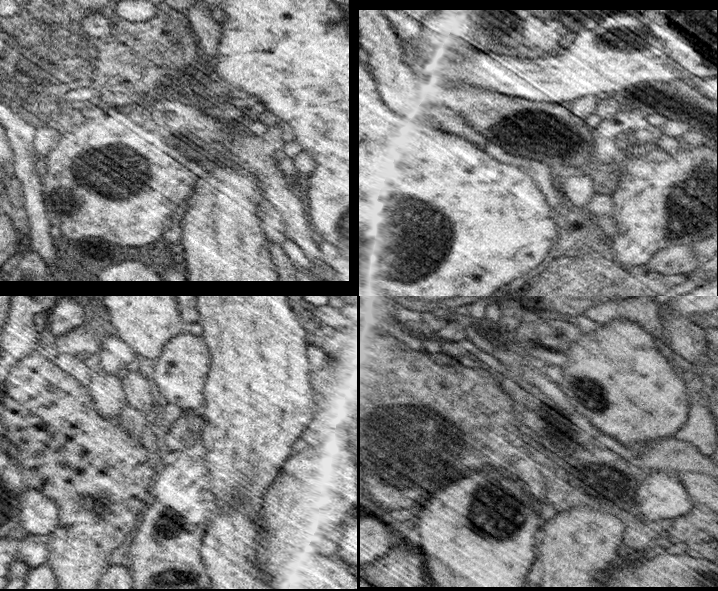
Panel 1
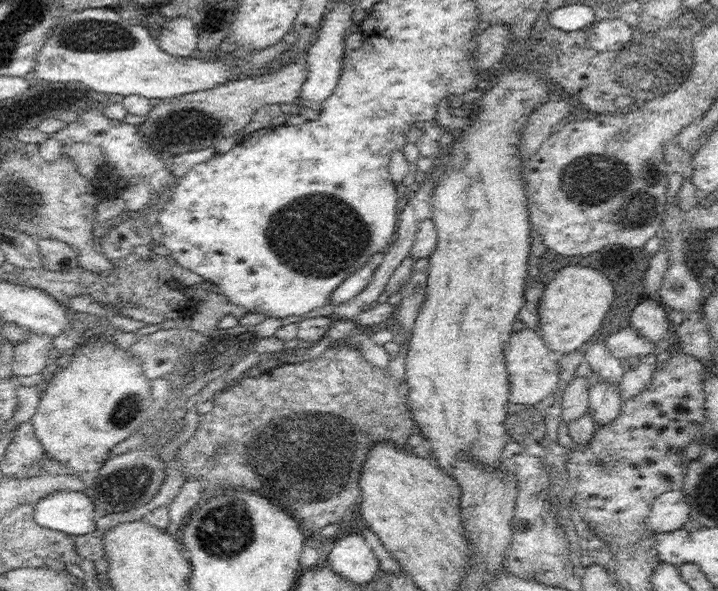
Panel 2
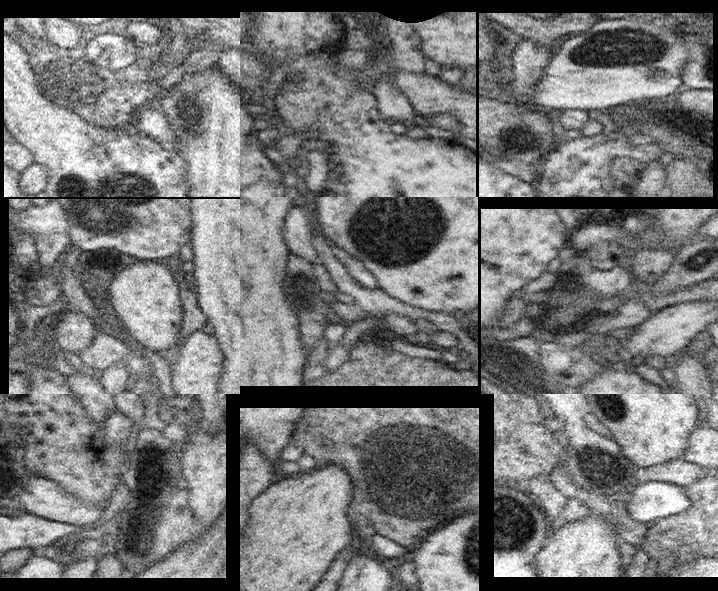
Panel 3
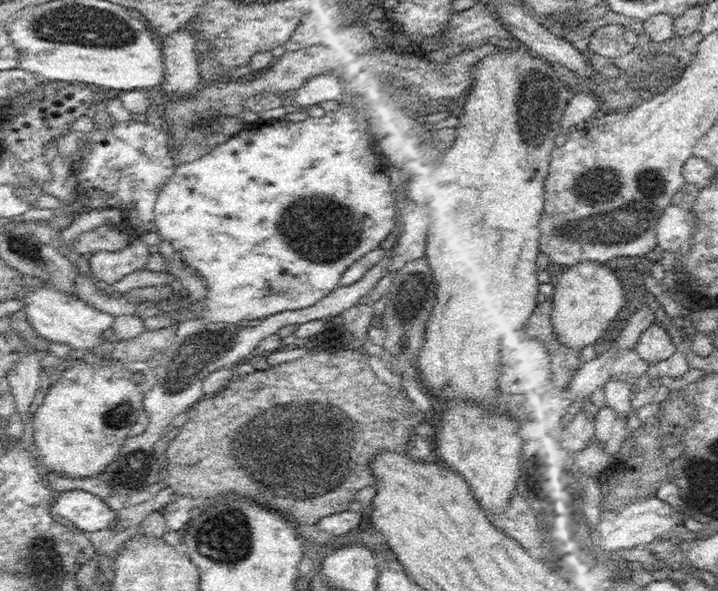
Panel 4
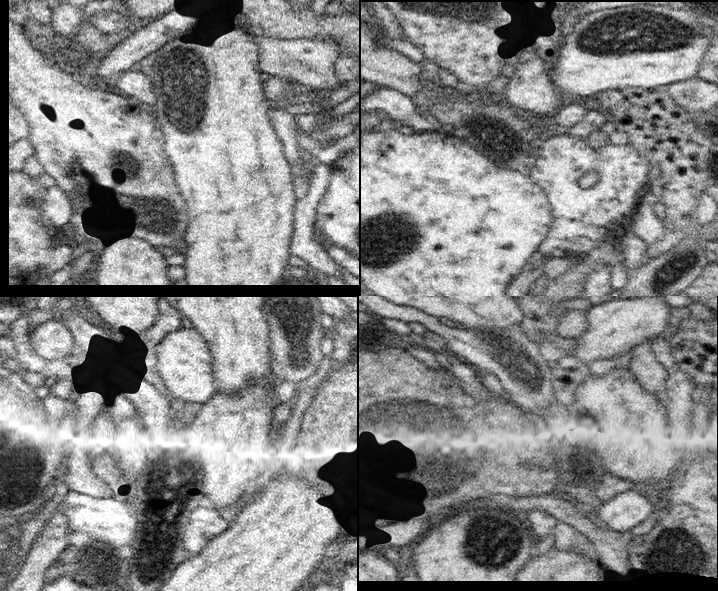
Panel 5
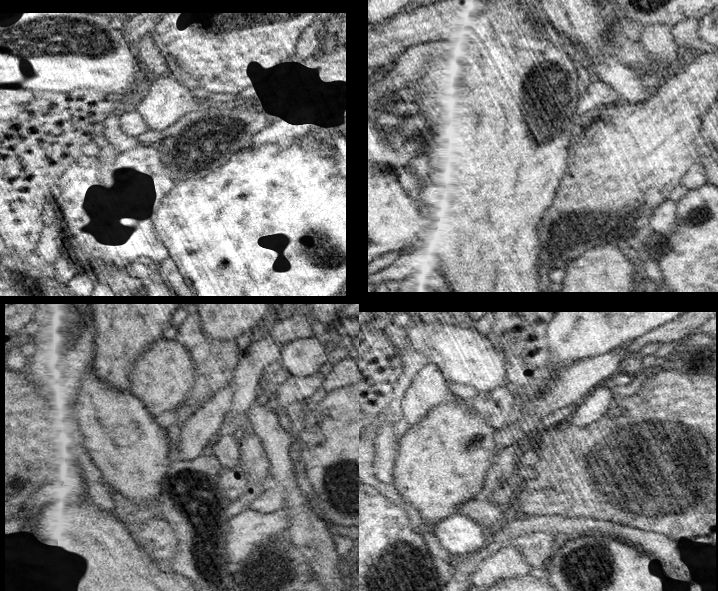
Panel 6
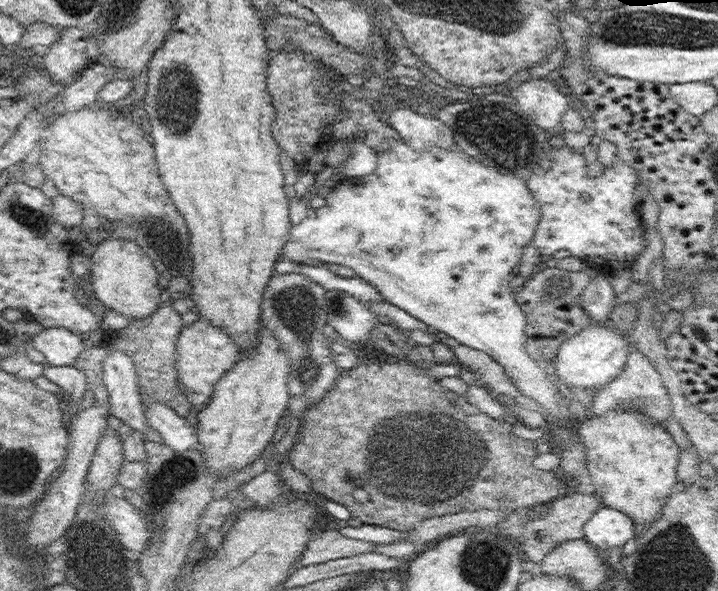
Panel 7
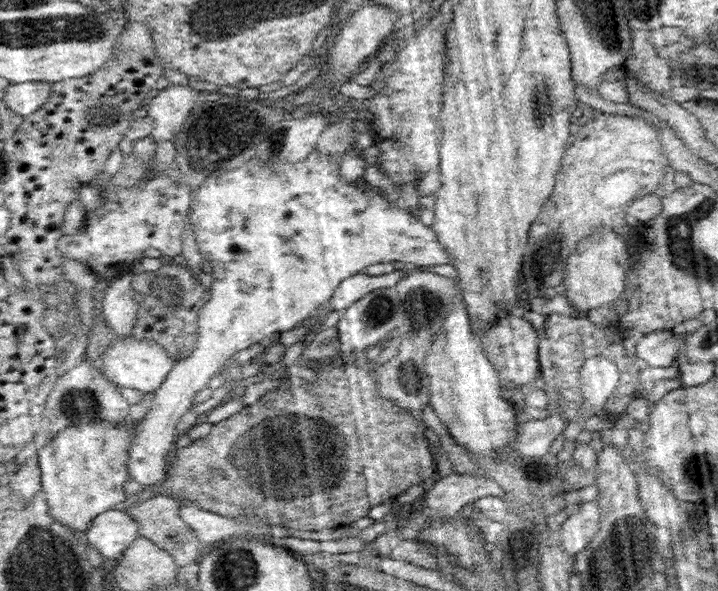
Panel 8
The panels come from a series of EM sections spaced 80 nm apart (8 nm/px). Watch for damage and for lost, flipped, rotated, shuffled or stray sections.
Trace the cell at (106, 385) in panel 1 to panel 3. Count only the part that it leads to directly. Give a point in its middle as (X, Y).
(98, 398)

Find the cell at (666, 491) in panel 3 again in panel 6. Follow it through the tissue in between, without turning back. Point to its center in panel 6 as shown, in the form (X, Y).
(459, 535)

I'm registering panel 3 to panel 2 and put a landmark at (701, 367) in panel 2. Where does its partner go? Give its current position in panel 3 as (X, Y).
(25, 369)

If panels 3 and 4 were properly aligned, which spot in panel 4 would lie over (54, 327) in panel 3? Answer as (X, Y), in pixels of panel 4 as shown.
(675, 333)

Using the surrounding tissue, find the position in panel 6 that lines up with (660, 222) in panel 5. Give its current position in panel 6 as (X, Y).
(39, 228)

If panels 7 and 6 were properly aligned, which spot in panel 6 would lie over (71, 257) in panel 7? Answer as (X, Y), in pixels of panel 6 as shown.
(654, 259)

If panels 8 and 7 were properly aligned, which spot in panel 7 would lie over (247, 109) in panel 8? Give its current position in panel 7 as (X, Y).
(470, 109)

